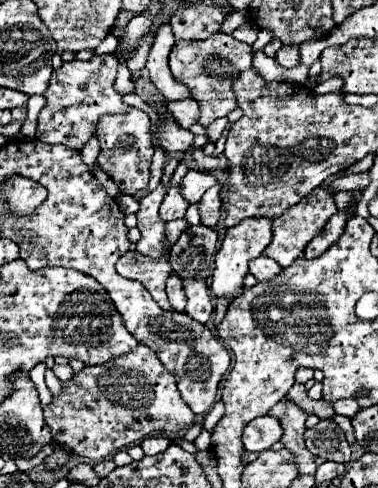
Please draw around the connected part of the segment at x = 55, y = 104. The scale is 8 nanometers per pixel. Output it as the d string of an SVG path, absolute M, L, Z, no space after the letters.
M94 55L90 61L70 61L54 71L48 91L44 93L46 105L38 115L38 133L36 139L44 143L62 143L70 149L80 149L96 131L96 123L102 115L130 111L130 105L124 103L112 87L116 69L120 61L114 55Z

